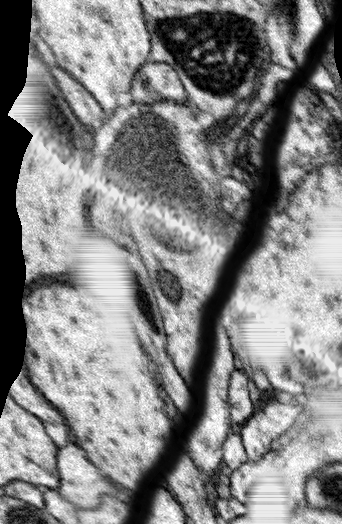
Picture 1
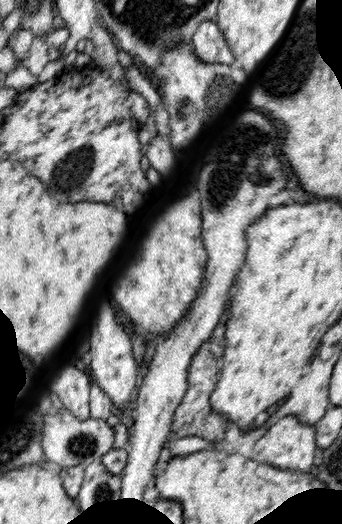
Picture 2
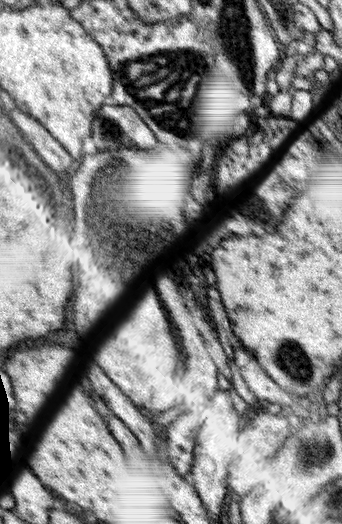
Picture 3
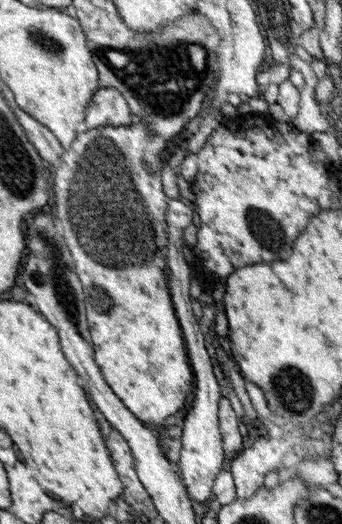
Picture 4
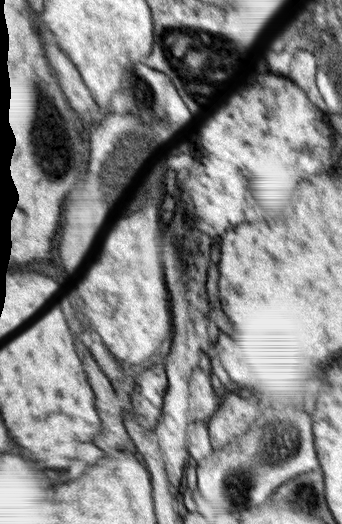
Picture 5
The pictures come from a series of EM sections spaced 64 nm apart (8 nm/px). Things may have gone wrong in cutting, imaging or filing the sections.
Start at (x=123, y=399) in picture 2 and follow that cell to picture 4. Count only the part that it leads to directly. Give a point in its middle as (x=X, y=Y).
(x=202, y=457)

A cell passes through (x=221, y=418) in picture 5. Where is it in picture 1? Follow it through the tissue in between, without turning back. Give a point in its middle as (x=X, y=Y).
(x=271, y=419)

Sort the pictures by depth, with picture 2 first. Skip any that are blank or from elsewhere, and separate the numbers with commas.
2, 4, 1, 3, 5

